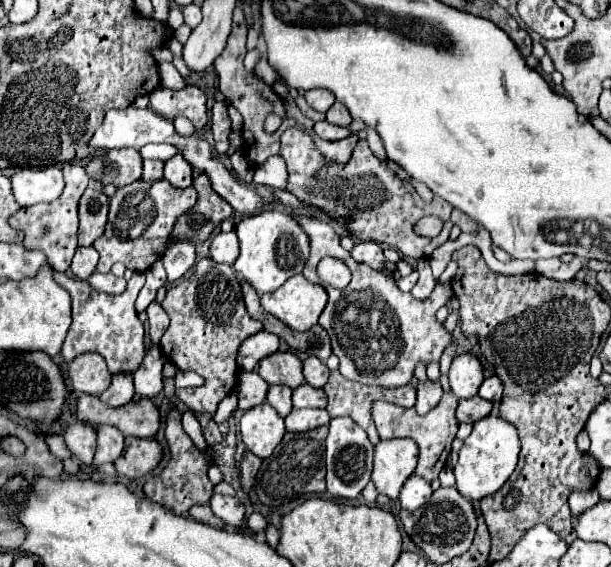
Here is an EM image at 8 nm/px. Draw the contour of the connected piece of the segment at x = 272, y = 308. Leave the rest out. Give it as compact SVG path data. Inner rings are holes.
M294 275L280 289L262 295L262 307L294 331L308 331L314 327L326 301L326 289L310 283L304 275Z

